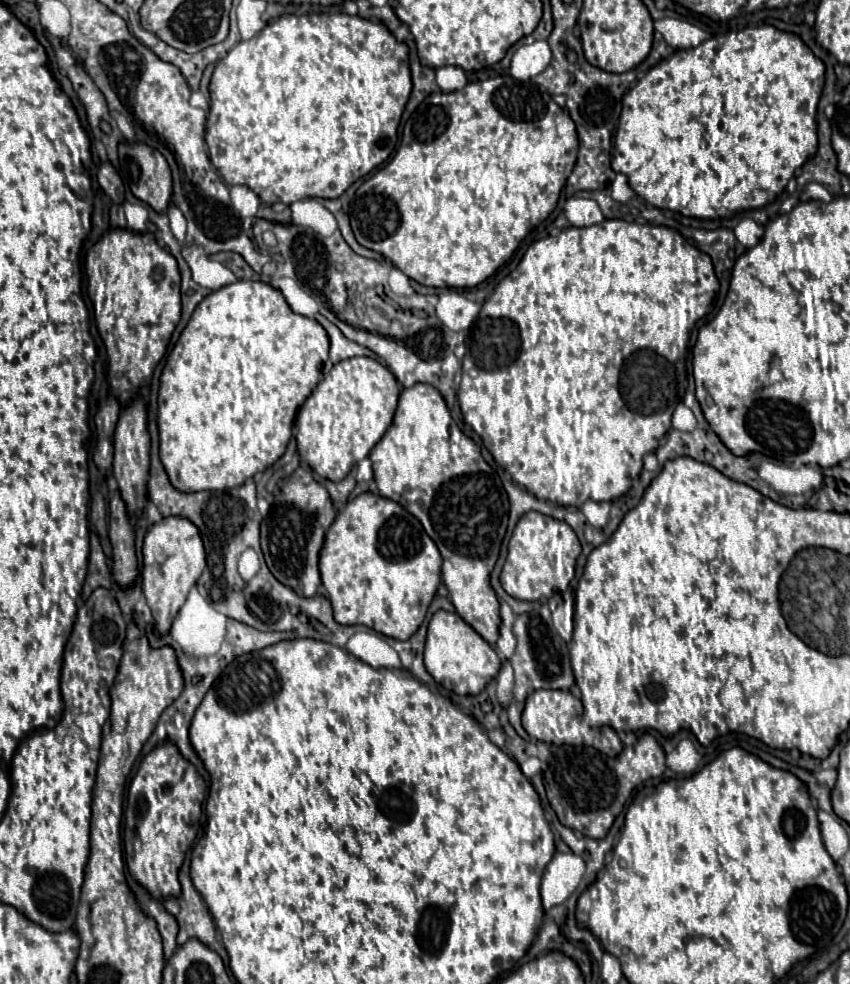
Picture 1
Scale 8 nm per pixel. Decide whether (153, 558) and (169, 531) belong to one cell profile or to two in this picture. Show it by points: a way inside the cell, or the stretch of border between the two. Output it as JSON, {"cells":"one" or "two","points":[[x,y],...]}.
{"cells":"one","points":[[150,555]]}

